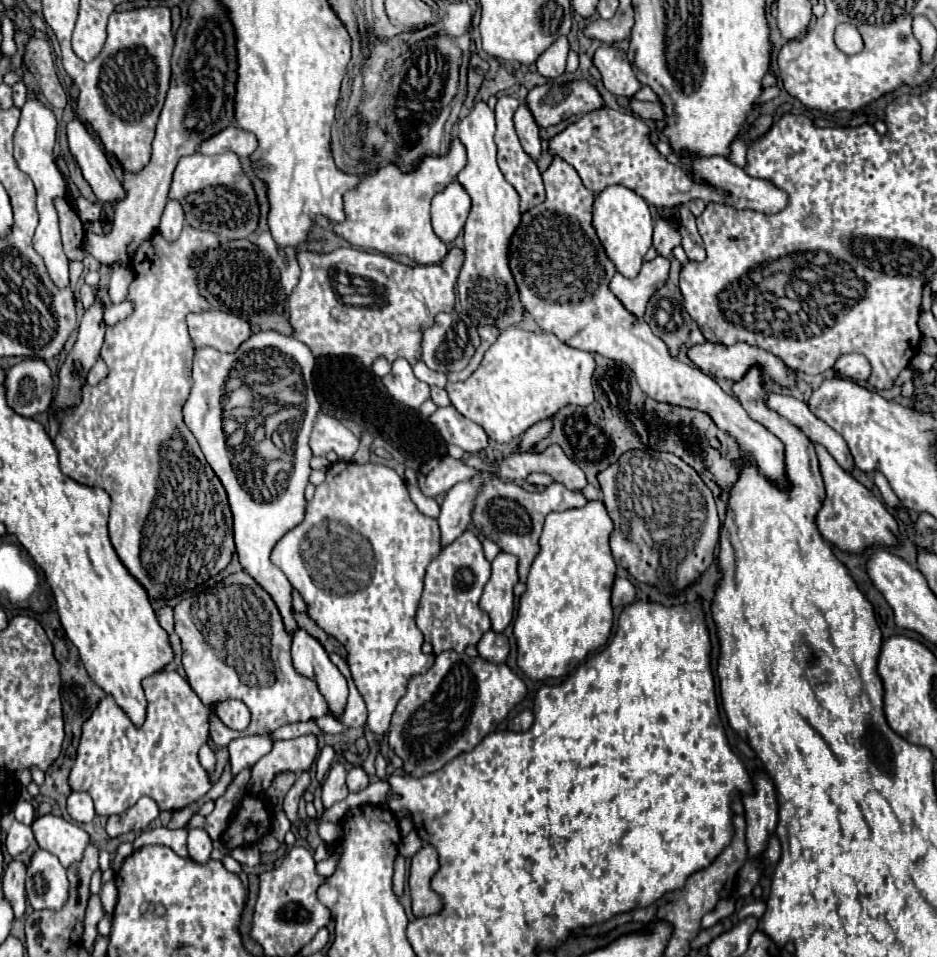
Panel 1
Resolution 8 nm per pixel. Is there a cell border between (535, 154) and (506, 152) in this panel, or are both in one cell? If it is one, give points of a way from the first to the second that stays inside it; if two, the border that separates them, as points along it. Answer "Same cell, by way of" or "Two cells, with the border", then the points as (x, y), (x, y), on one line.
Two cells, with the border (522, 102), (514, 115), (515, 130), (525, 154), (533, 162), (537, 163)

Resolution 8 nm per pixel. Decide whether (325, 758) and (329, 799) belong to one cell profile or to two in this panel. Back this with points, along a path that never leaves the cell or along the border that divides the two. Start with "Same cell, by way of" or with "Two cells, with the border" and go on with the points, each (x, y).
Two cells, with the border (322, 783), (327, 775), (327, 772), (329, 772), (329, 770), (331, 769), (332, 764), (337, 759)

